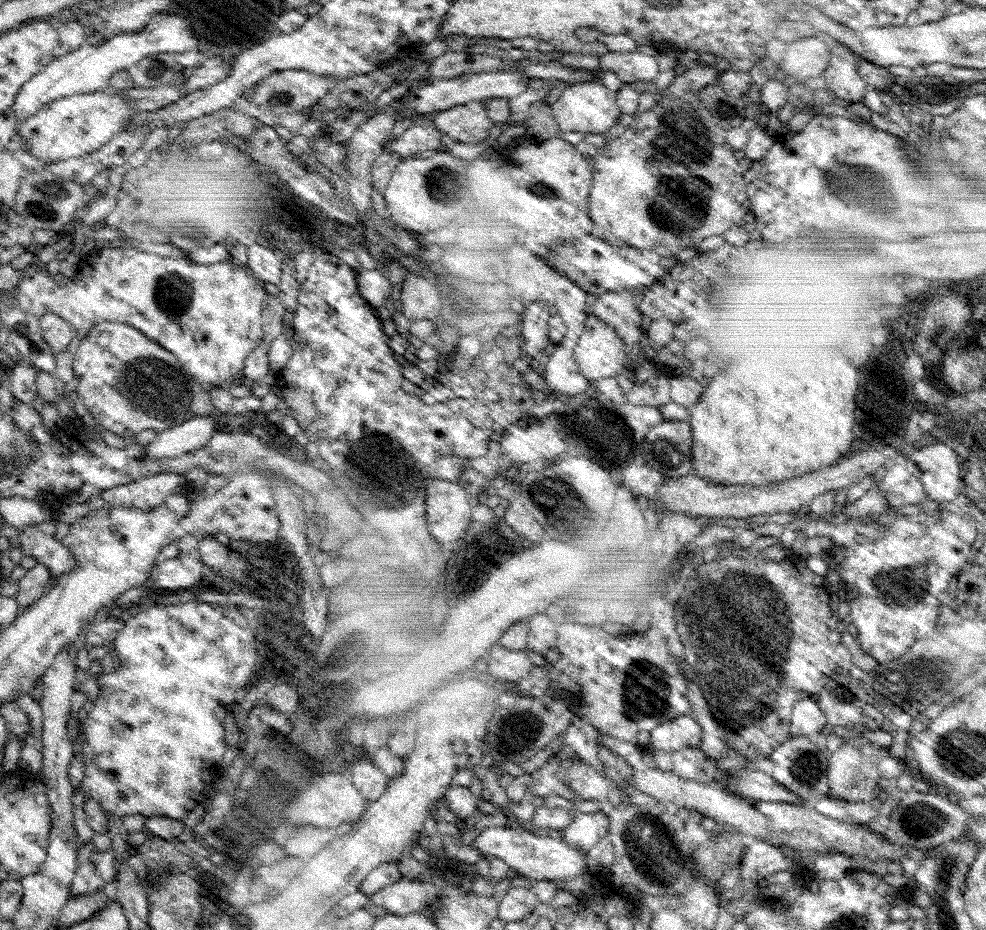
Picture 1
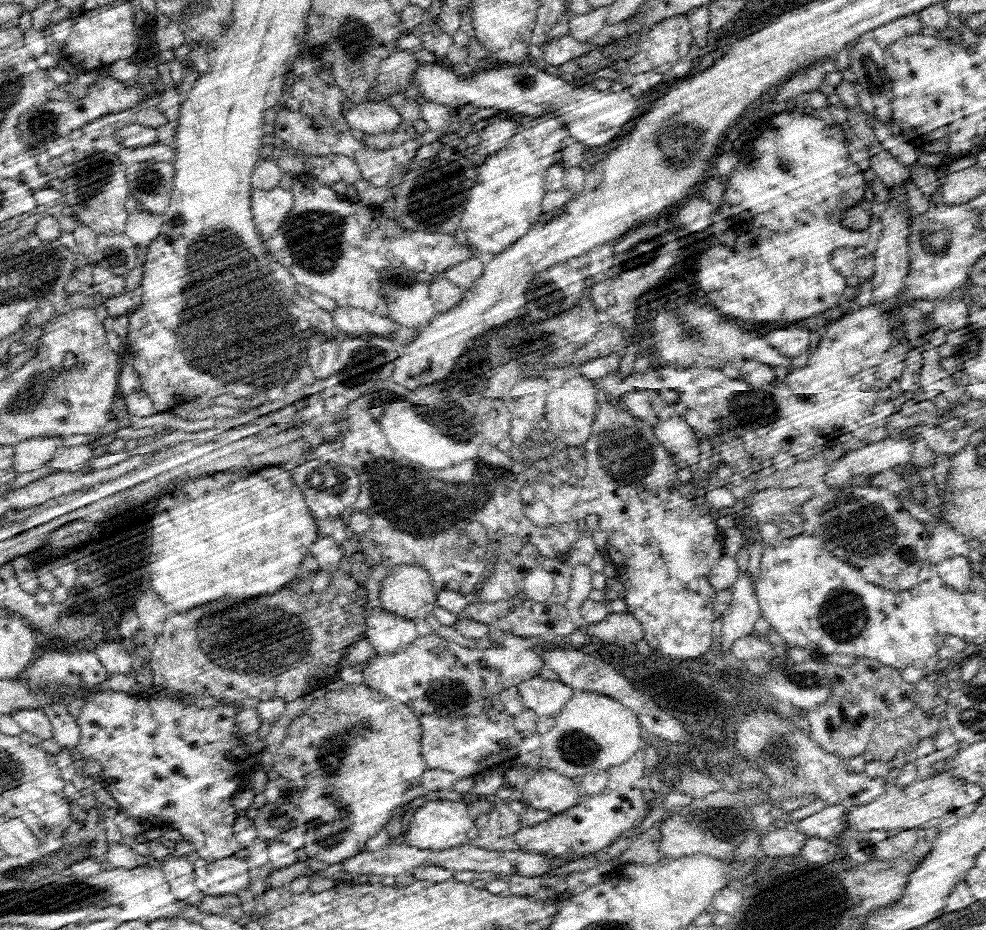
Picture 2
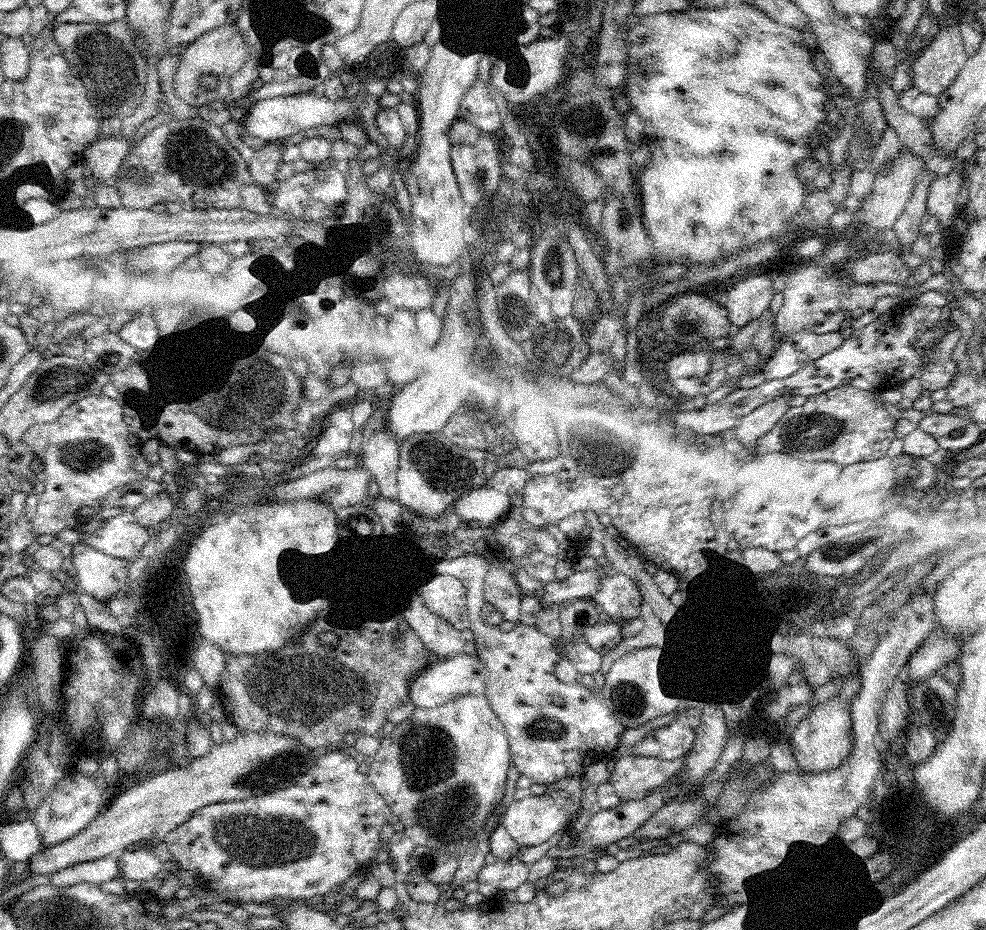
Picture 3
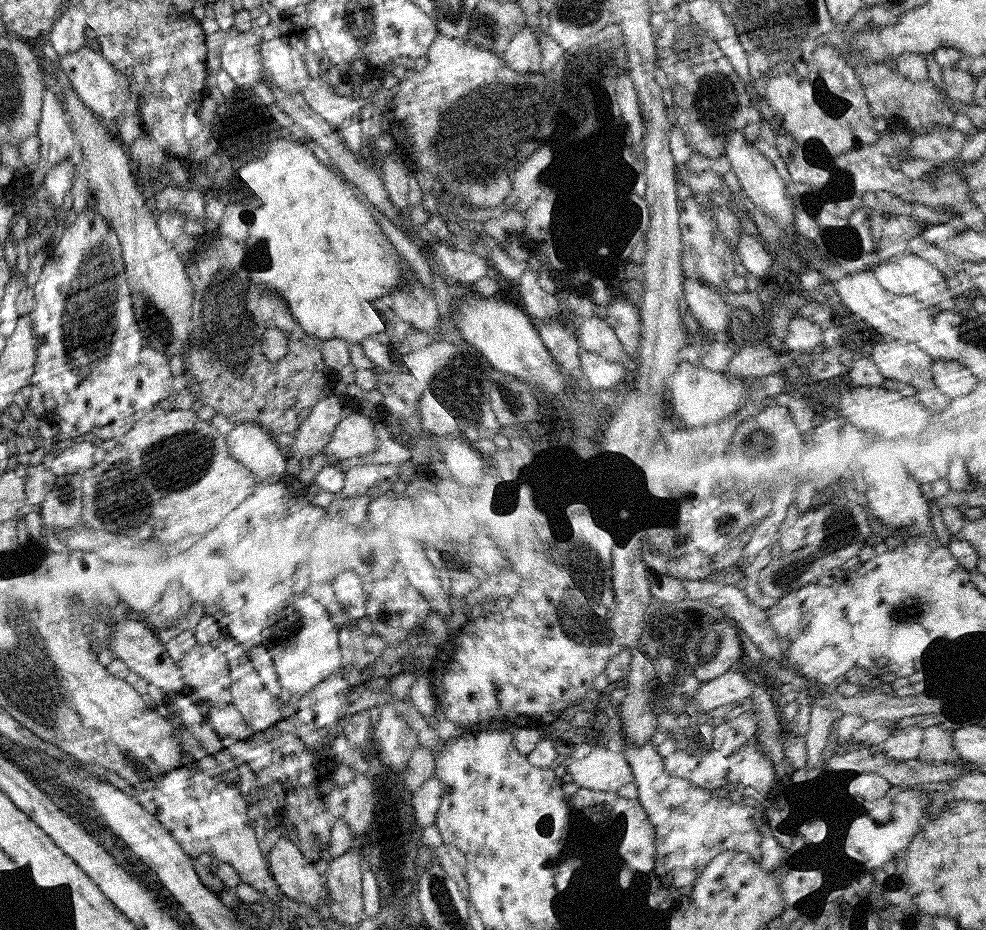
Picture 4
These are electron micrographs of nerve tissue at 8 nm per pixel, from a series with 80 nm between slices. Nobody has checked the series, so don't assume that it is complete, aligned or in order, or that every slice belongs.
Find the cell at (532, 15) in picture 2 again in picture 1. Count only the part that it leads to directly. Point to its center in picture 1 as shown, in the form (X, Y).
(461, 917)

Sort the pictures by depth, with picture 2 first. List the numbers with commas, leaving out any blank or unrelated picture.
2, 1, 3, 4

